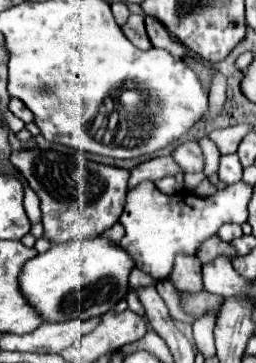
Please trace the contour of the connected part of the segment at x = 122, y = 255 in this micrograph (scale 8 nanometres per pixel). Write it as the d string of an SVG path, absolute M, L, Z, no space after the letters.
M99 235L53 245L47 253L25 263L19 285L25 299L47 321L93 319L111 311L129 293L129 275L135 269L131 255L115 241Z

